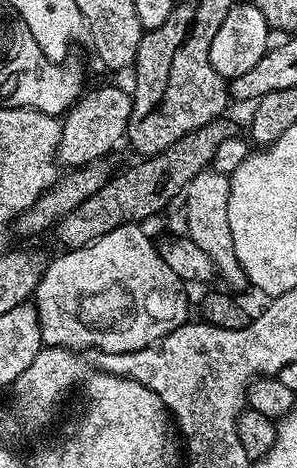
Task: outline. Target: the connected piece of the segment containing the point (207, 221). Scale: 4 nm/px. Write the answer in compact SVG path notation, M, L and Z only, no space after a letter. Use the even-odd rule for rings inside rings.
M206 169L198 173L183 192L185 199L185 227L187 237L207 253L213 262L213 270L226 283L229 289L246 286L245 270L239 265L239 257L235 257L235 241L231 241L231 224L227 222L227 201L231 197L229 176Z

